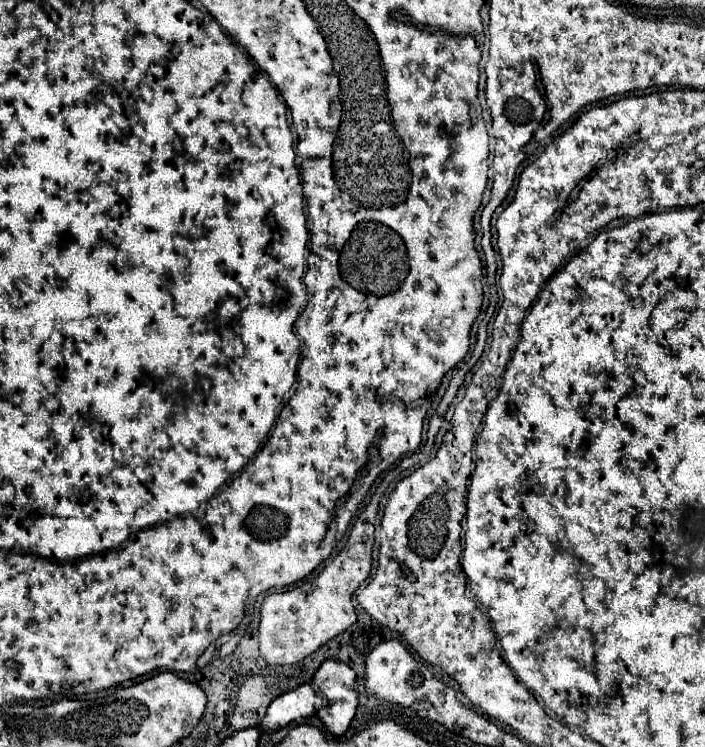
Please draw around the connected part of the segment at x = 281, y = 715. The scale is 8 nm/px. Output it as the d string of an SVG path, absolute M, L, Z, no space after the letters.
M310 682L298 686L296 690L280 694L272 700L266 710L266 716L262 718L264 730L278 730L298 718L308 718L314 714L320 719L318 707L316 709L316 696L318 694Z

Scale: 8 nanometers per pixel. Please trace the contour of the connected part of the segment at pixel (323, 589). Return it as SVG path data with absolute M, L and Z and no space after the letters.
M390 474L386 476L364 508L364 512L356 518L346 546L336 554L328 566L320 572L320 576L312 582L296 586L286 592L268 594L260 608L260 626L258 626L258 642L260 656L272 666L292 666L300 664L306 656L316 652L328 640L340 636L356 622L356 612L352 606L354 590L368 578L372 546L374 546L374 518L376 518L380 501L391 484Z

